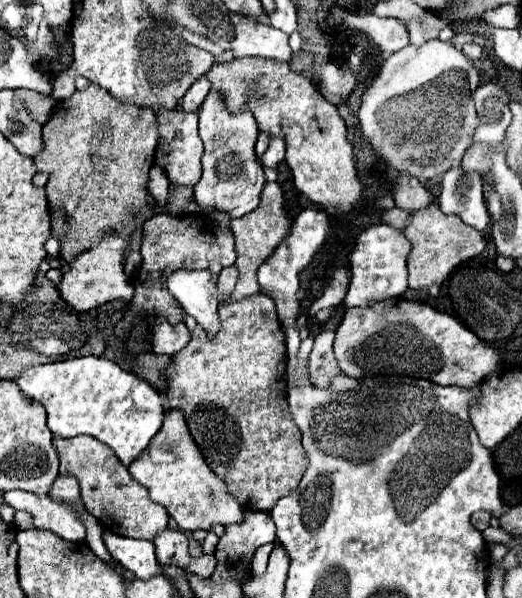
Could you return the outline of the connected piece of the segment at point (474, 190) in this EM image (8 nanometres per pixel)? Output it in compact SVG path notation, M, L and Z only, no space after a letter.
M451 167L441 181L439 207L443 213L459 215L461 221L477 231L489 225L489 213L483 199L483 181L479 173L465 173L461 167Z

